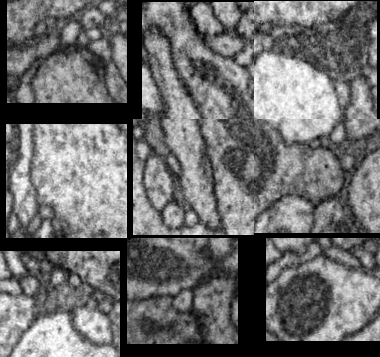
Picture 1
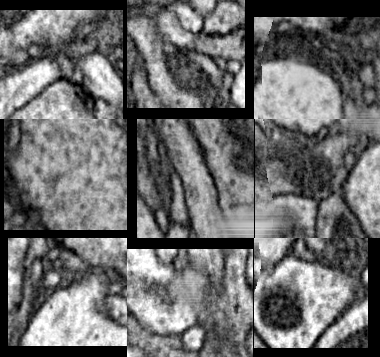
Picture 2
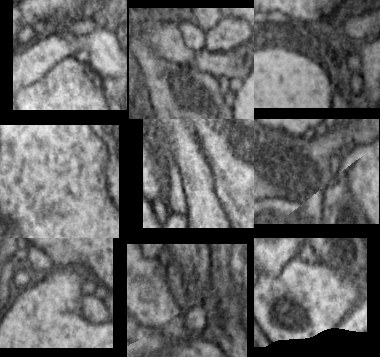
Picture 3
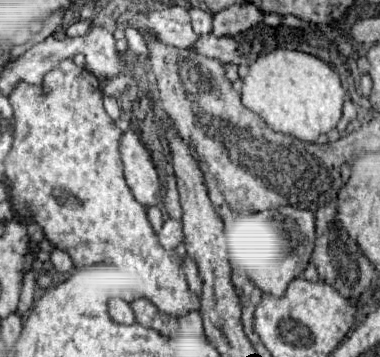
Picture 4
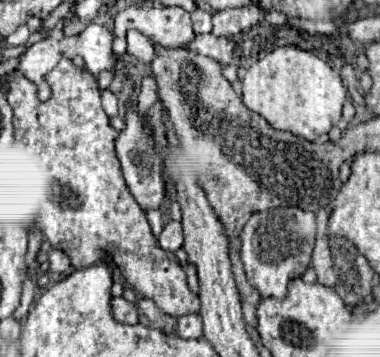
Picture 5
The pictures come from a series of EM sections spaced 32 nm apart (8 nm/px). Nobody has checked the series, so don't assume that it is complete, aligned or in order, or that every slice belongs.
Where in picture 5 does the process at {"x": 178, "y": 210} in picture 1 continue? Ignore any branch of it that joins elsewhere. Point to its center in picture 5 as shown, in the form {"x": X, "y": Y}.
{"x": 172, "y": 240}

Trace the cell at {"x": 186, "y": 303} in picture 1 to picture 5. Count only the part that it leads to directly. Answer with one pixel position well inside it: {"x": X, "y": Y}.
{"x": 191, "y": 327}

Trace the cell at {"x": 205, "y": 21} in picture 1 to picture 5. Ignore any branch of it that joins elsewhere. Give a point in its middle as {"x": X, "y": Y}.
{"x": 202, "y": 21}

